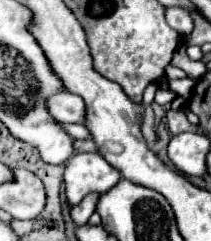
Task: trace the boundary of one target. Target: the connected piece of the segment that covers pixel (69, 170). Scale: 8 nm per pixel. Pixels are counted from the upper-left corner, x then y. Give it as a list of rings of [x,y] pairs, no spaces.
[[[76,154],[66,162],[64,184],[66,184],[66,200],[68,206],[74,208],[88,194],[106,194],[108,188],[116,186],[120,180],[120,172],[114,170],[100,154]]]

